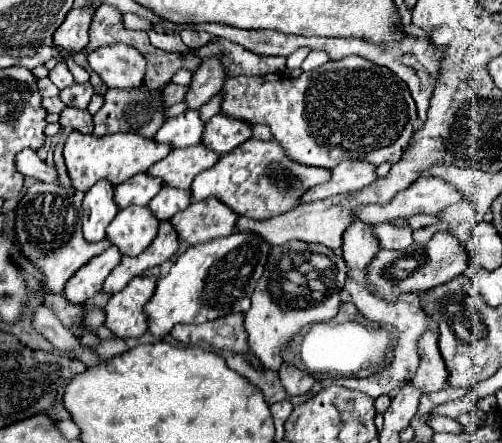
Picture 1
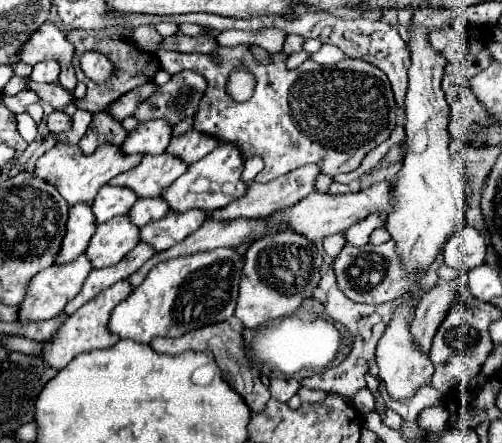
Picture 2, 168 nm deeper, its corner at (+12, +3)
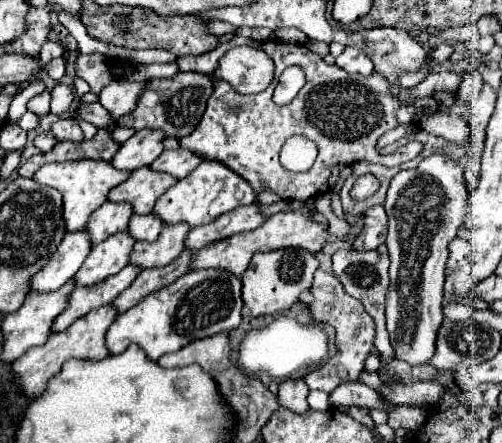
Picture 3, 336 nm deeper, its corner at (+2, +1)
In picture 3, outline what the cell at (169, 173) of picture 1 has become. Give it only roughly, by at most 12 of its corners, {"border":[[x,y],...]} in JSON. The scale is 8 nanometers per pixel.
{"border":[[150,168],[134,170],[108,200],[150,214],[160,194],[176,182]]}

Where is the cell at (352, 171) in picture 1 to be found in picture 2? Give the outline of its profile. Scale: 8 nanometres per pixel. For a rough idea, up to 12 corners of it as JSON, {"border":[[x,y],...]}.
{"border":[[306,164],[210,212],[212,220],[266,218],[316,190]]}

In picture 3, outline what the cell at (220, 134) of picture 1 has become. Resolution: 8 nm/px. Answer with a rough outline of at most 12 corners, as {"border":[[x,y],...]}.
{"border":[[164,150],[154,164],[156,172],[174,178],[188,176],[202,162],[190,150]]}

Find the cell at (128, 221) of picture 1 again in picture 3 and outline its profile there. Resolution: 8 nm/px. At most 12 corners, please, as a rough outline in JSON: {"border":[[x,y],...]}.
{"border":[[118,232],[92,246],[74,274],[94,286],[128,264],[134,240]]}

